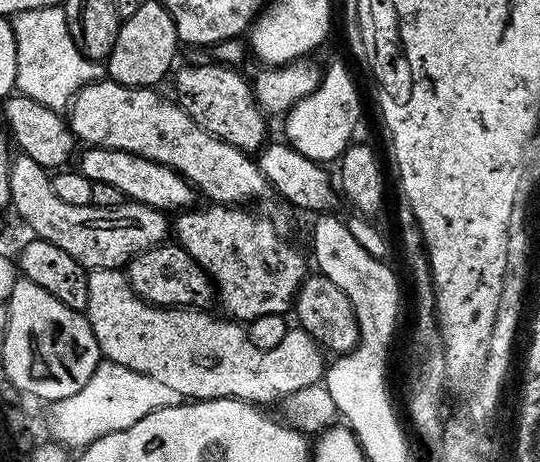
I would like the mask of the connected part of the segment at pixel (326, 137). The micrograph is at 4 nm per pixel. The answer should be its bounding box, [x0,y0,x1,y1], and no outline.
[283,54,361,164]

